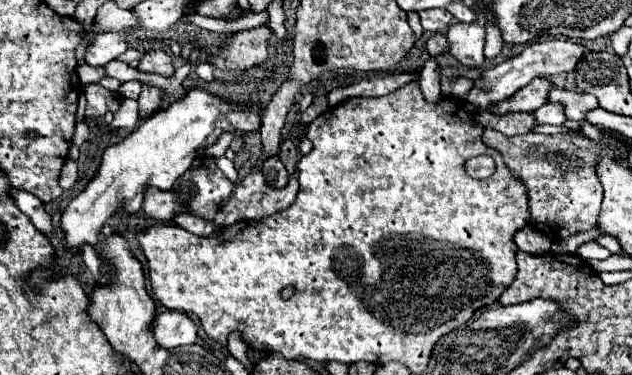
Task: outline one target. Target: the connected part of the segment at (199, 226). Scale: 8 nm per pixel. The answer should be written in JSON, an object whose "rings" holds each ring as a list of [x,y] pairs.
{"rings":[[[176,217],[176,223],[194,235],[210,237],[210,223],[202,221],[200,217]]]}

